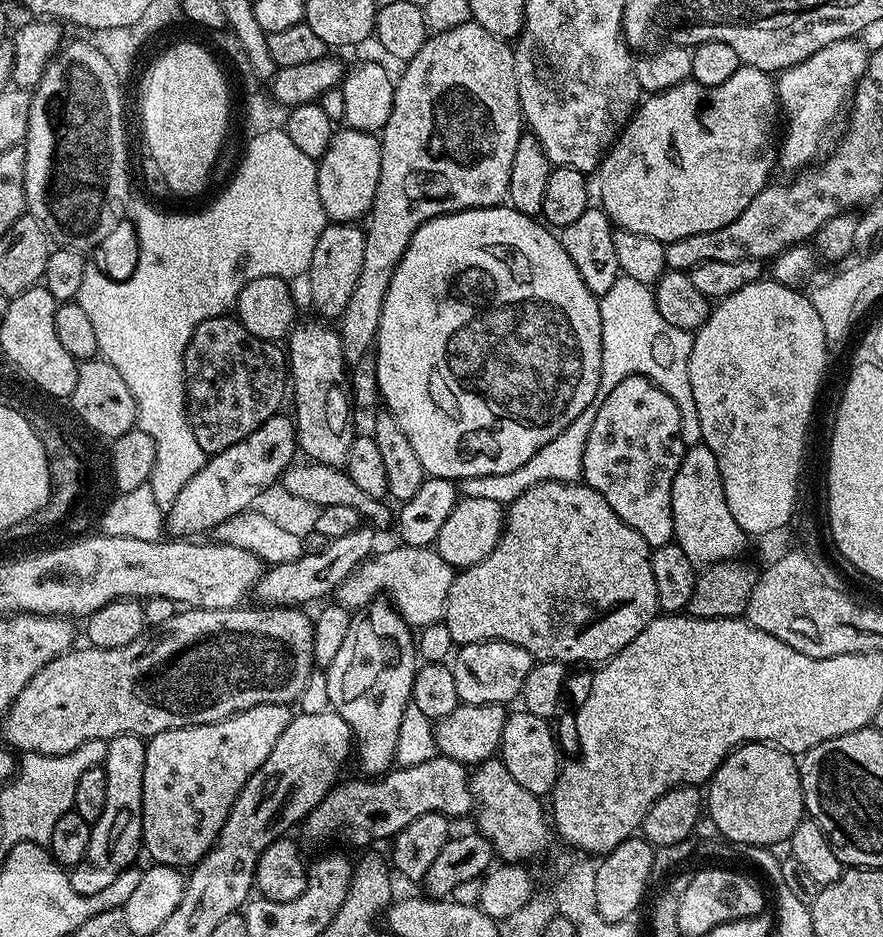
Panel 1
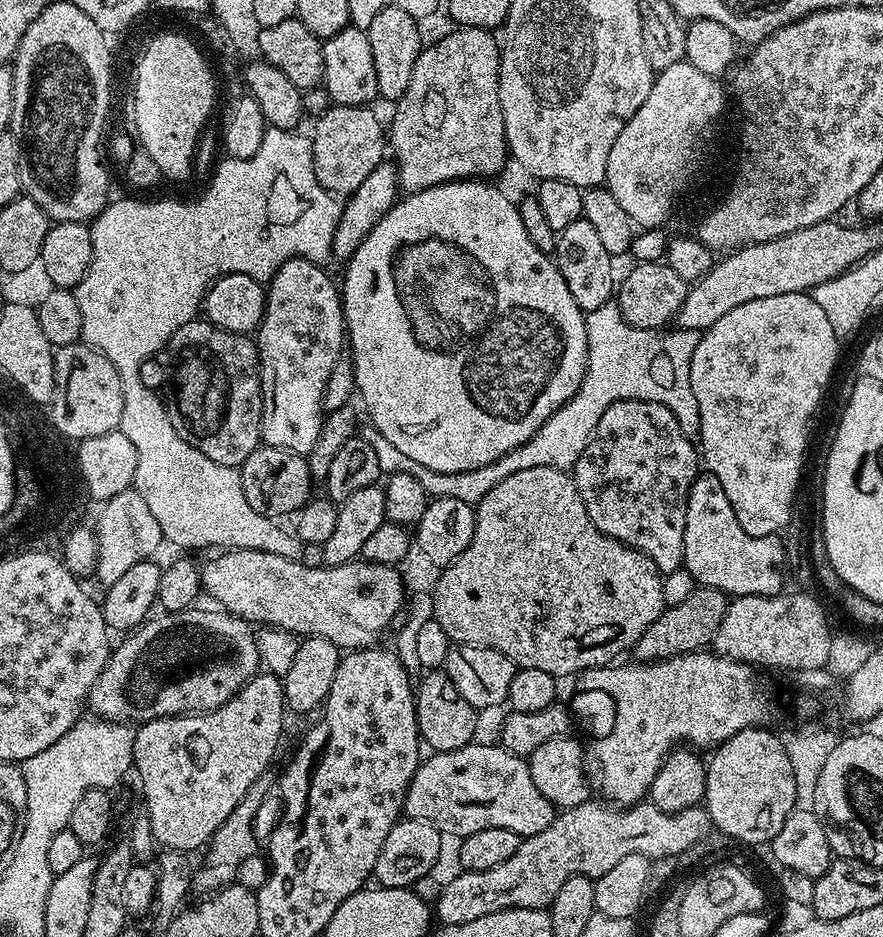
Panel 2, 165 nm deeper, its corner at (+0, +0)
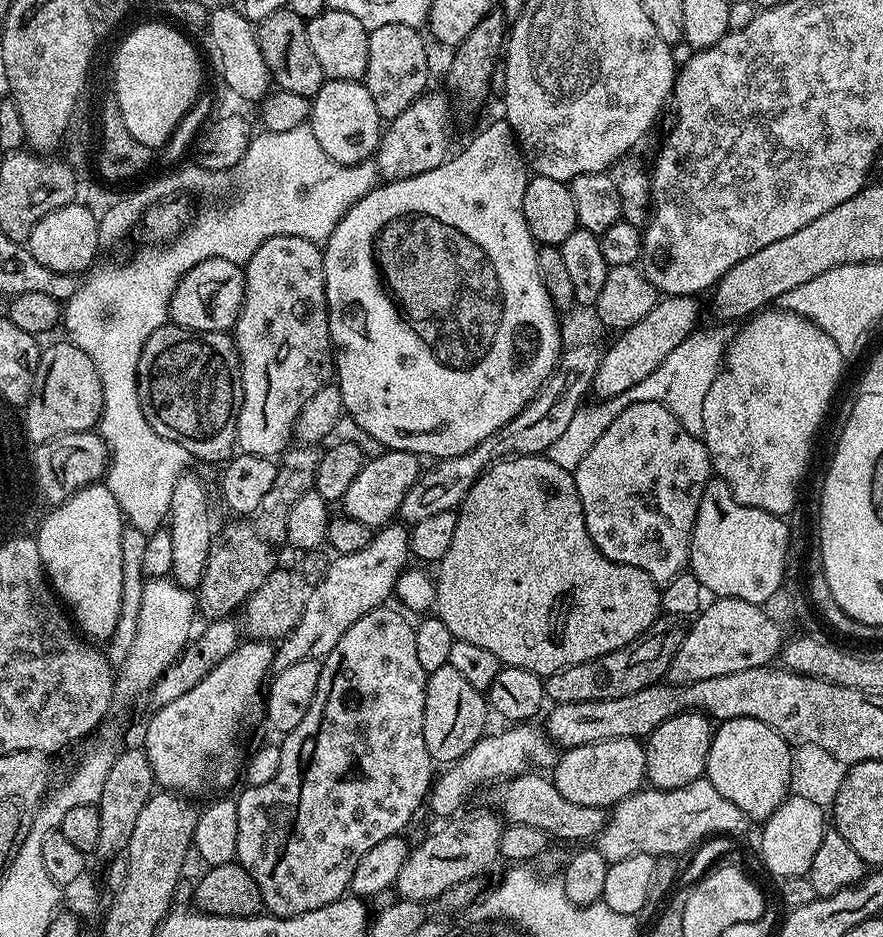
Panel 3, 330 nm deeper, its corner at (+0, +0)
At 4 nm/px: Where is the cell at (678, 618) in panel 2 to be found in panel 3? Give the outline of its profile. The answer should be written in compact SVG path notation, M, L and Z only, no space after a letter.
M661 618L654 621L640 636L635 636L626 646L590 662L575 664L558 670L544 680L545 697L552 704L568 702L598 702L610 698L626 698L652 684L661 683L668 675L668 667L678 654L684 641L685 625L676 618Z

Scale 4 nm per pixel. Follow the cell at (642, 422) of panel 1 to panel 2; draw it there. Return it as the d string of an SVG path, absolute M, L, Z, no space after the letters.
M619 400L604 411L594 434L582 450L574 479L590 522L610 538L635 552L646 554L654 566L667 574L684 567L684 531L688 491L702 468L698 448L682 434L678 418L666 406L649 400Z

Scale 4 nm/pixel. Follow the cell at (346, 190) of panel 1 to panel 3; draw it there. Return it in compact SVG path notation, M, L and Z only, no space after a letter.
M325 79L320 93L310 100L310 127L314 130L314 138L318 138L318 146L322 146L324 153L339 164L360 164L364 160L372 160L380 146L382 121L378 106L374 106L370 90L359 80Z

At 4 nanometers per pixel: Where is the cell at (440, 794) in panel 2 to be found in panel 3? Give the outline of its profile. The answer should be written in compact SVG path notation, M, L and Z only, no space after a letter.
M529 770L520 776L513 776L497 783L491 789L495 811L508 824L525 824L538 826L549 837L560 840L580 840L576 842L593 841L604 831L606 819L605 809L594 806L578 806L578 802L570 802L558 794L551 779L536 770Z

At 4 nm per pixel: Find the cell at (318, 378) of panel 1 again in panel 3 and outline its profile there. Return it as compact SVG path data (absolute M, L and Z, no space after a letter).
M275 236L254 250L243 269L244 301L234 329L244 391L236 442L241 453L276 458L293 443L294 422L302 414L302 406L334 376L334 349L324 289L324 253L321 245L306 238Z

